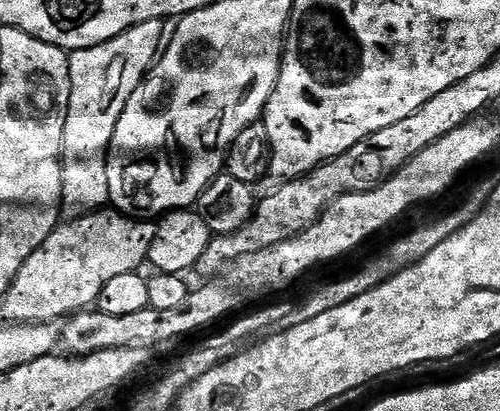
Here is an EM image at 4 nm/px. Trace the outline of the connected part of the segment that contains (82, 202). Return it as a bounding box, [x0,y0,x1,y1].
[61,21,162,220]

